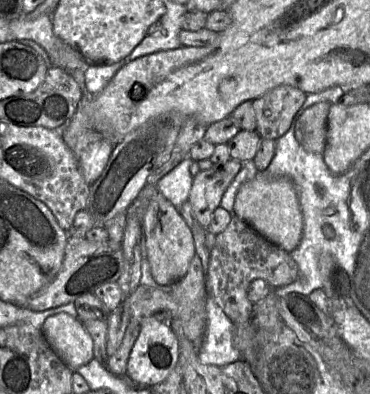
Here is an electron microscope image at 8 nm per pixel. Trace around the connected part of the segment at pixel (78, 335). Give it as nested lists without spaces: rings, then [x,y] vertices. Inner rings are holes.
[[[58,313],[46,318],[40,330],[50,347],[73,372],[94,358],[92,337],[77,317]]]

